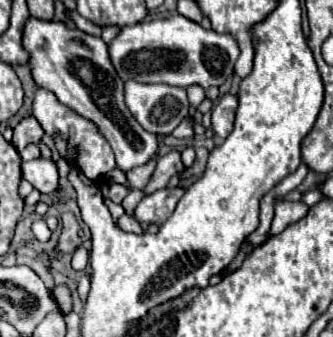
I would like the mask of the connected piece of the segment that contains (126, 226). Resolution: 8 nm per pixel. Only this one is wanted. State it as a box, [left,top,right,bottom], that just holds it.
[120,215,144,235]

